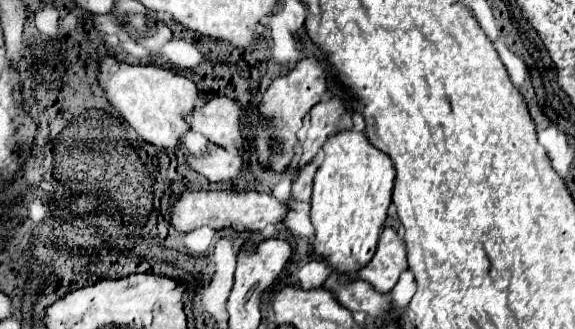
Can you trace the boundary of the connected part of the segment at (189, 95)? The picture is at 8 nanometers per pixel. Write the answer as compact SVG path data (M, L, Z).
M108 57L100 63L98 81L104 87L108 101L138 131L144 141L162 149L180 147L180 137L190 131L186 117L194 111L194 103L198 99L198 89L188 77L154 65L128 65Z

